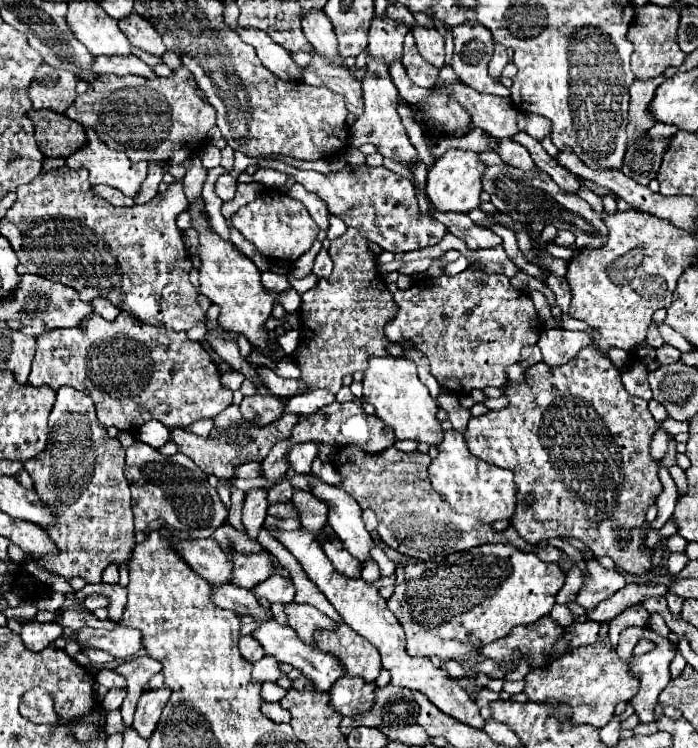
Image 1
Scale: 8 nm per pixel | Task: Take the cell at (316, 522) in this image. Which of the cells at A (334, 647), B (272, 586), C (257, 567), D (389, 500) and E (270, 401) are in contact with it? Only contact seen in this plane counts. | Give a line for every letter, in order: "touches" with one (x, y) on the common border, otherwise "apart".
A: apart
B: apart
C: apart
D: apart
E: apart

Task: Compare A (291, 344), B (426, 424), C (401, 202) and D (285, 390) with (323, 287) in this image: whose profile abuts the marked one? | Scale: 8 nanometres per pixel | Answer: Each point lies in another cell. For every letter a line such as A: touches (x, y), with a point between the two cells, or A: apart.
A: touches (300, 340)
B: touches (375, 356)
C: touches (360, 233)
D: touches (303, 383)

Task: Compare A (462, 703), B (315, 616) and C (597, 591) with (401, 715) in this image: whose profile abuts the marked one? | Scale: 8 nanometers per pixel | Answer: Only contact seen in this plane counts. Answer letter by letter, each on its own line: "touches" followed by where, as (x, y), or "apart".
A: touches (400, 686)
B: apart
C: apart

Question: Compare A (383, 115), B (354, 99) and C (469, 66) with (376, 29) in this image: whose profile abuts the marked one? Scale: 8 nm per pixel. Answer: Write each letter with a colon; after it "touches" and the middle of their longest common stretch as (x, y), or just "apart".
A: touches (379, 59)
B: apart
C: apart

